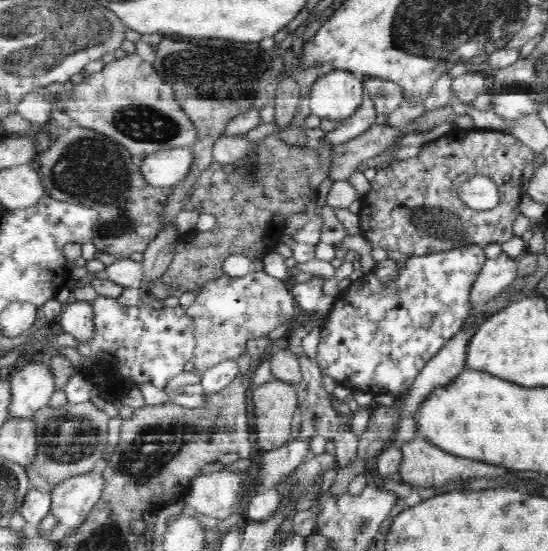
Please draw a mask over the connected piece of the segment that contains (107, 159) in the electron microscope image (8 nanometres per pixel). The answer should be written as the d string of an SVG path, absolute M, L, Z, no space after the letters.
M74 125L66 130L65 135L60 135L48 151L36 153L32 164L39 173L40 184L46 195L56 200L92 207L98 212L99 220L93 228L92 241L96 251L128 258L136 251L143 252L160 235L160 231L168 227L163 223L163 215L167 212L168 199L172 197L175 187L152 187L144 180L140 167L132 162L131 153L121 143L96 130L82 129L81 126Z

